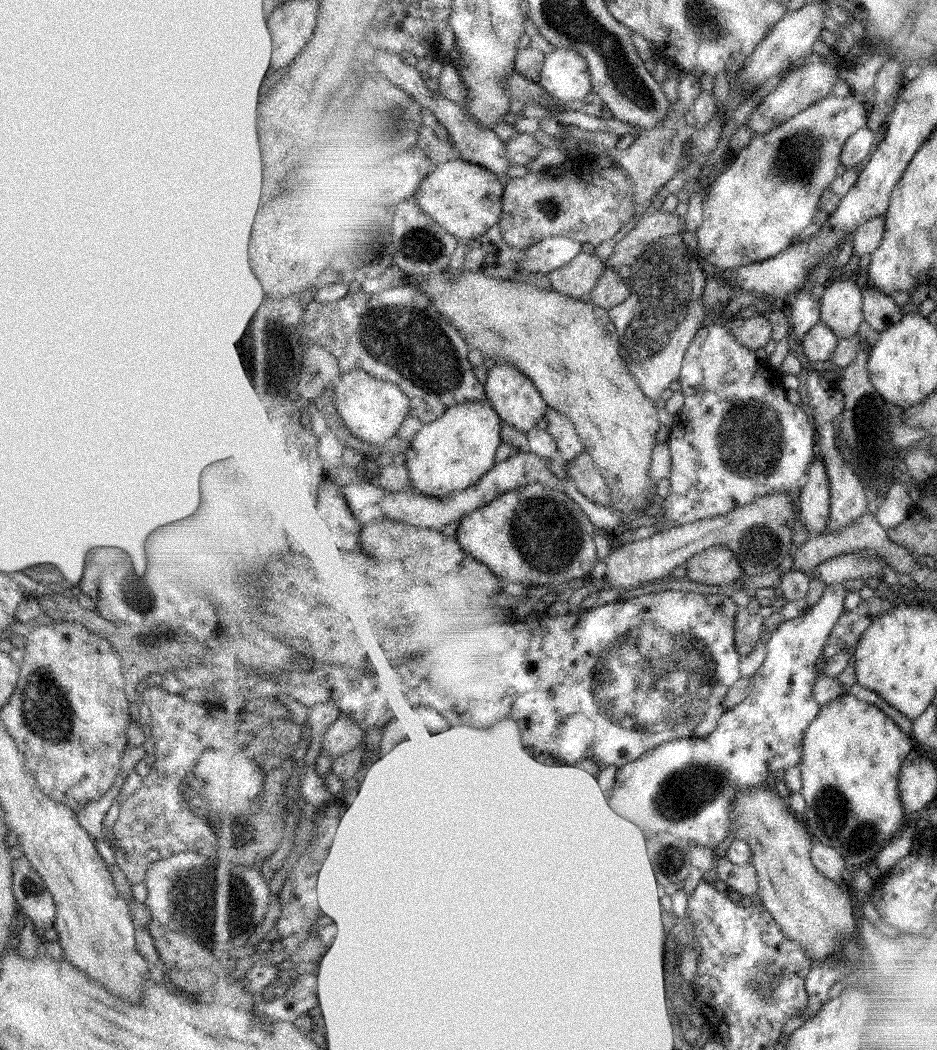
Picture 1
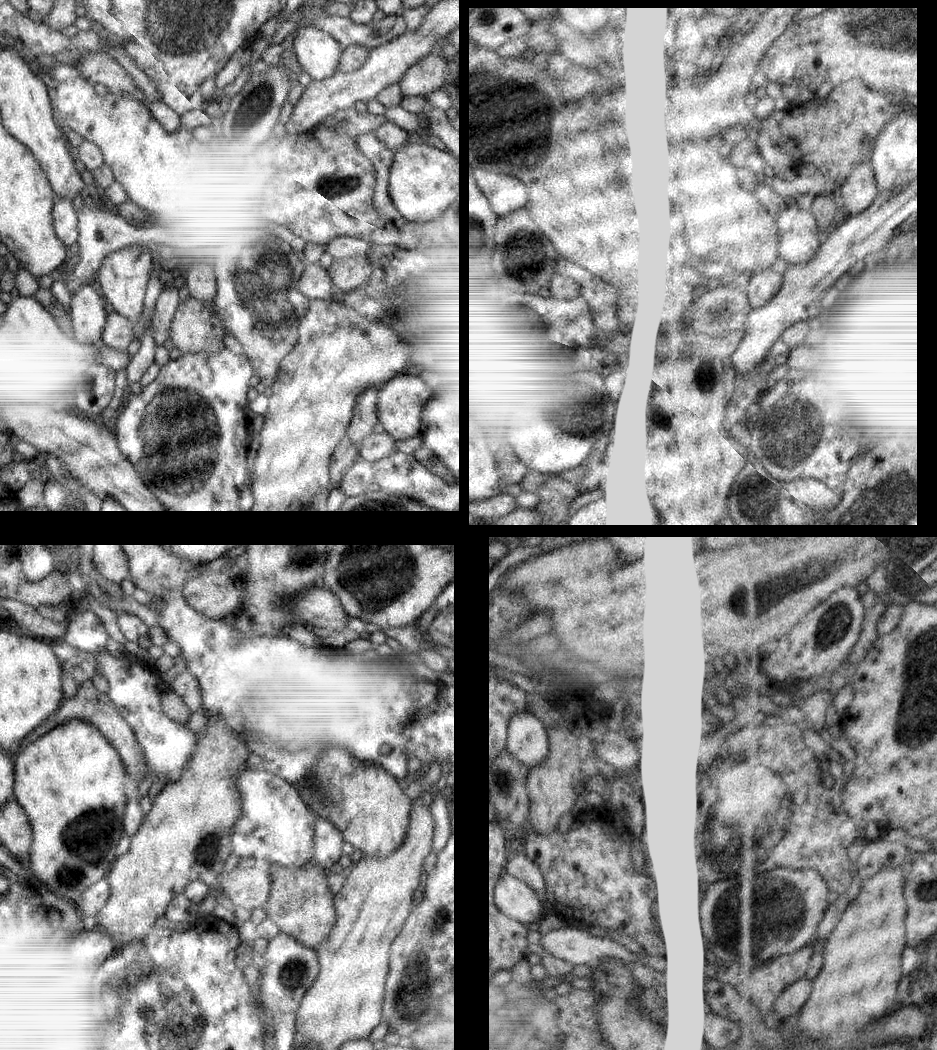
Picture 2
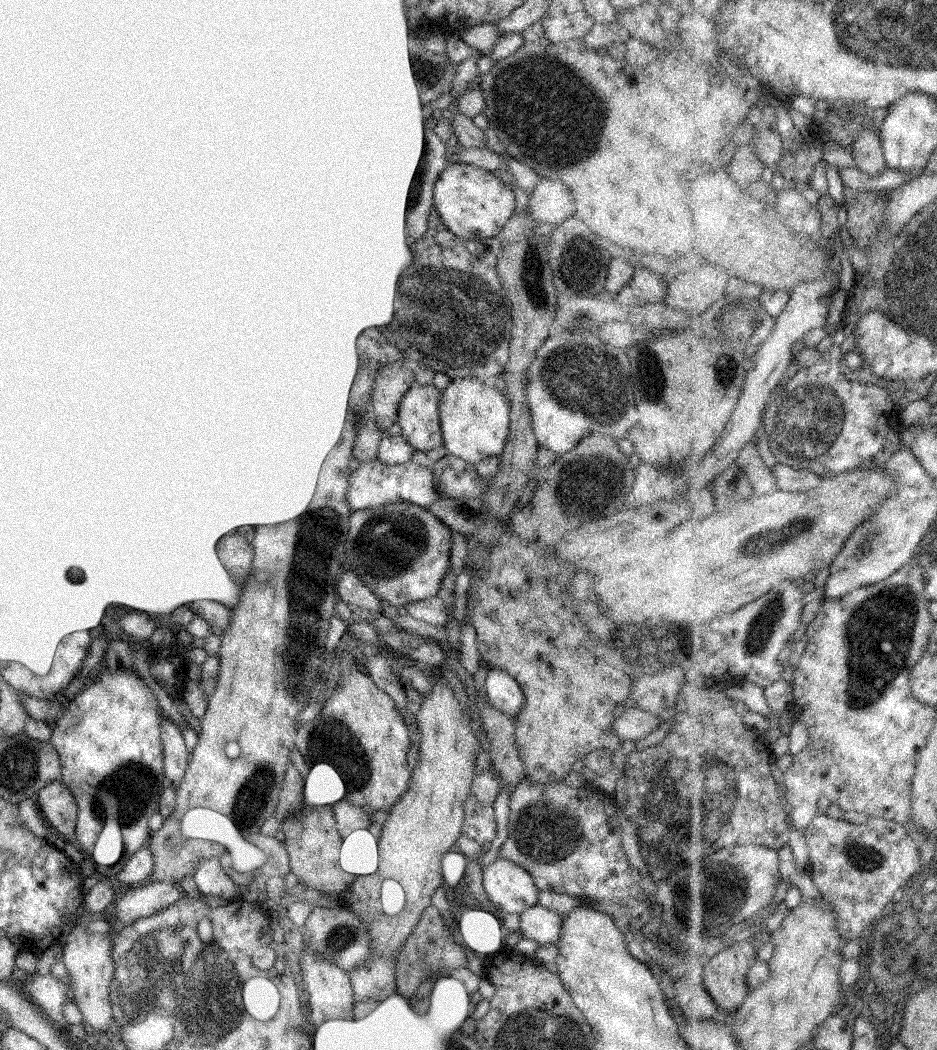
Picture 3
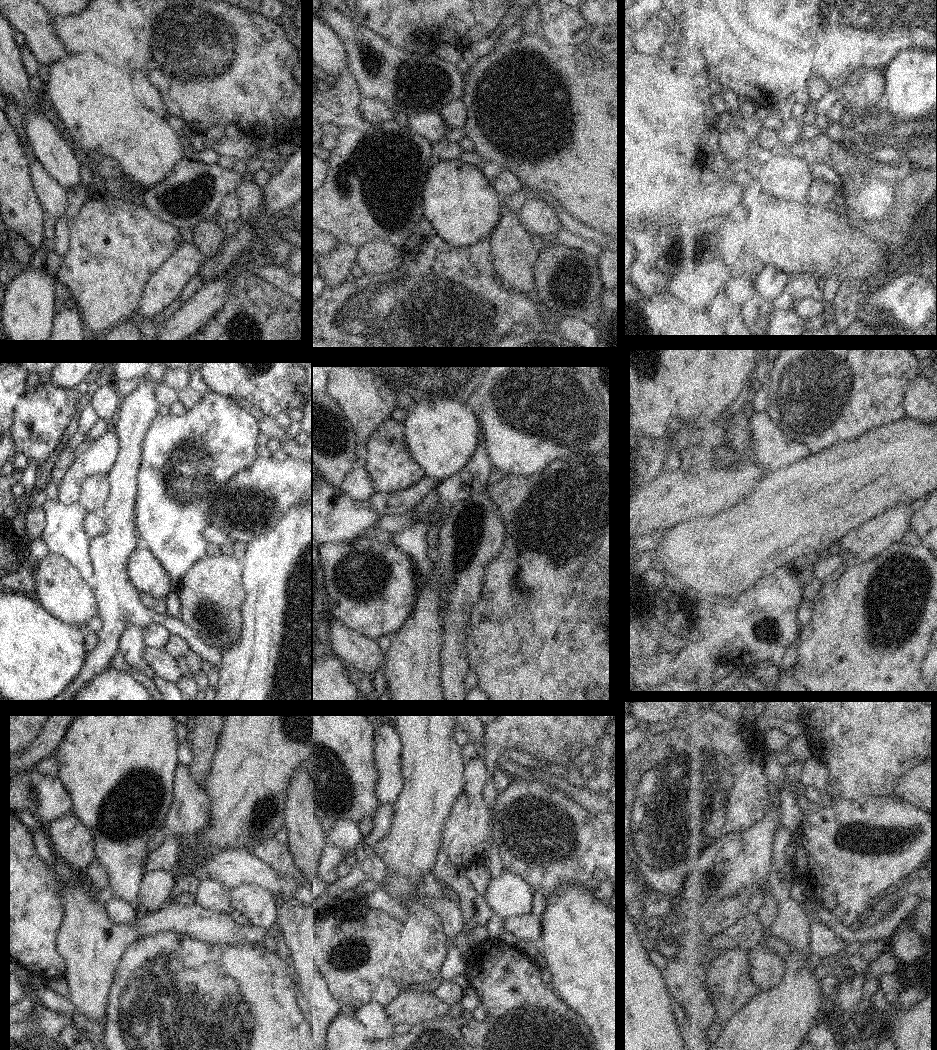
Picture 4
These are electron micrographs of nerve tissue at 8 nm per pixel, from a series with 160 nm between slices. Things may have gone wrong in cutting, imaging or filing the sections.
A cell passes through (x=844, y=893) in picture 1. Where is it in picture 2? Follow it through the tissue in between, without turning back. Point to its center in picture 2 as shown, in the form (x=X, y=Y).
(x=185, y=839)

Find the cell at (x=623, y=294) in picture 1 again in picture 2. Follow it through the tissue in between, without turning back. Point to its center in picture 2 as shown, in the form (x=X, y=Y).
(x=314, y=283)

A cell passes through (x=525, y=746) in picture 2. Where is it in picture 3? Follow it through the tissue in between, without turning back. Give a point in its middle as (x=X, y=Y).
(x=503, y=691)

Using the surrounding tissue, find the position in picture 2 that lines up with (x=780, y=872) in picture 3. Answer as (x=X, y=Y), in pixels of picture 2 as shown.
(x=829, y=893)

